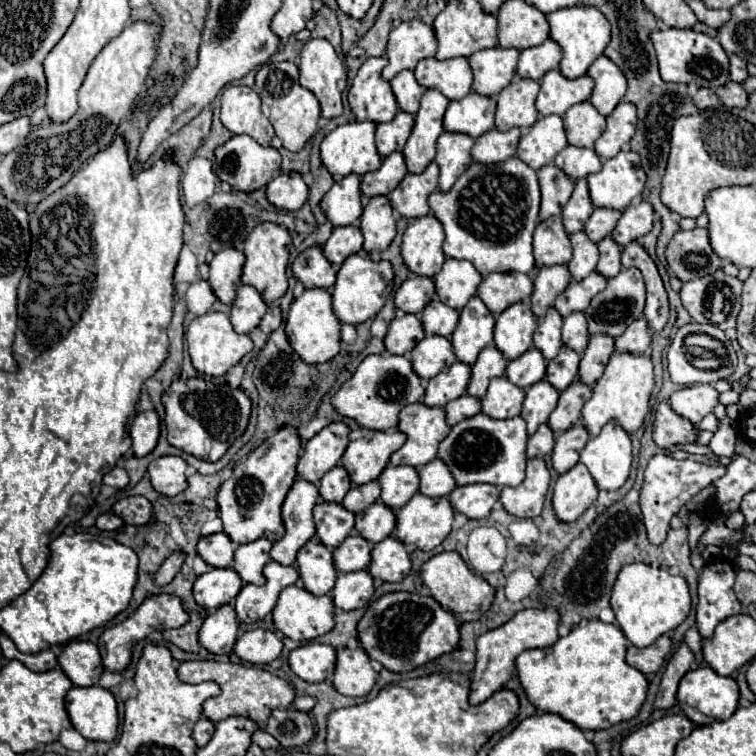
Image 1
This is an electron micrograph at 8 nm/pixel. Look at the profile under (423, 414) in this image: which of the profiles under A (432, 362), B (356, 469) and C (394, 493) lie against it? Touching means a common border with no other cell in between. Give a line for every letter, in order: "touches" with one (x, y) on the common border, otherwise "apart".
A: apart
B: touches (400, 446)
C: touches (403, 465)

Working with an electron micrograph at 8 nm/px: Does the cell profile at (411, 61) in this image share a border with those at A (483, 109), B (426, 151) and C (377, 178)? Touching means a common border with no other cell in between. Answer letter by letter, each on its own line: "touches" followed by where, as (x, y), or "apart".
A: apart
B: apart
C: apart

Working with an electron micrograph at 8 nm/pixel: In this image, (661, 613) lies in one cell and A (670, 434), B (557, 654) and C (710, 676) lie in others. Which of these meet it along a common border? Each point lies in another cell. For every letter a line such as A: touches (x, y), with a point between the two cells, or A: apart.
A: apart
B: touches (622, 632)
C: apart

